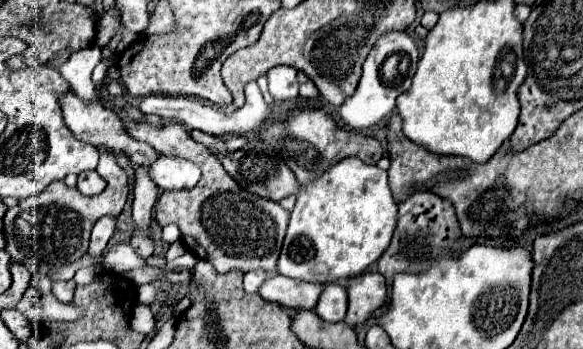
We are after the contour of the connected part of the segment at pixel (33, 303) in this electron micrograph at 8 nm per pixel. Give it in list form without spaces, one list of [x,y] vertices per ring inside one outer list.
[[[29,285],[17,303],[17,309],[31,323],[53,323],[53,321],[75,321],[81,317],[81,309],[75,305],[61,305],[51,293],[37,293],[33,285]]]

